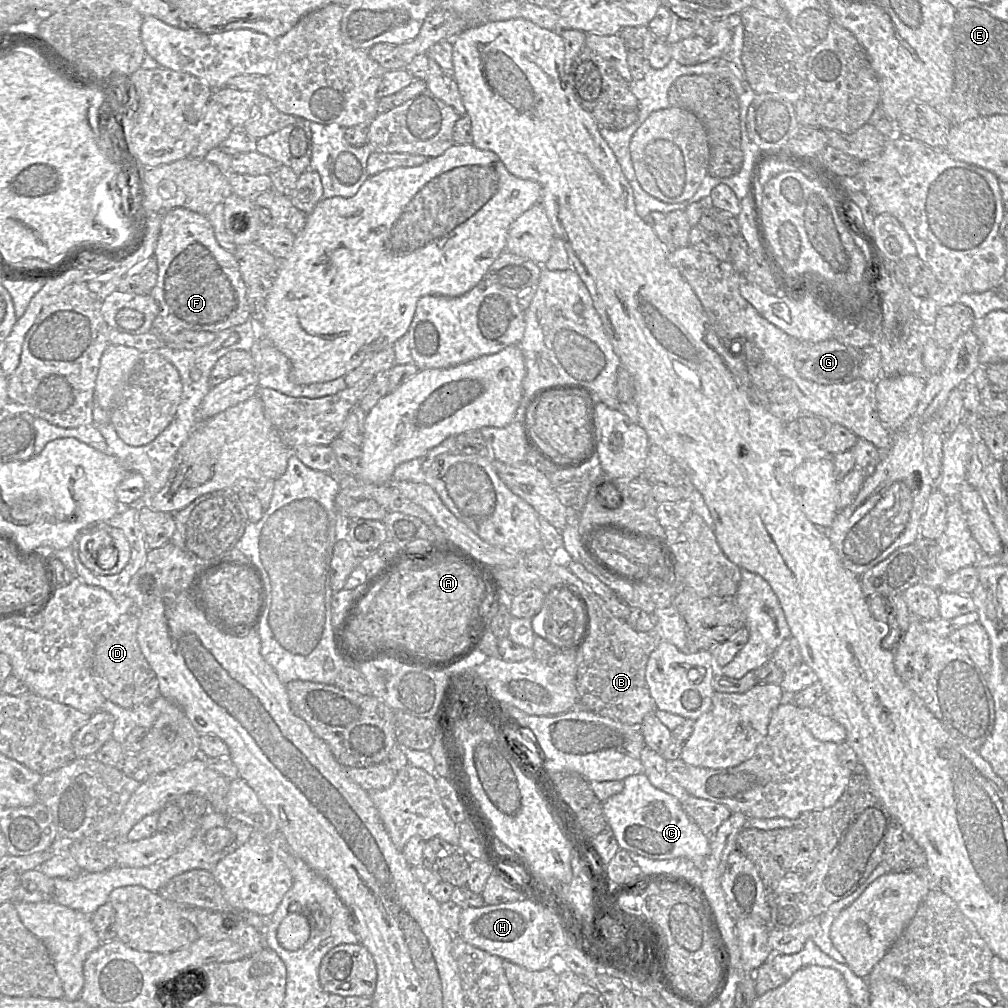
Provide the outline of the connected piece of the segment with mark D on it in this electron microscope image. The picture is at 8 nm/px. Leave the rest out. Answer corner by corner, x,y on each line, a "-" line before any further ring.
138,611
124,615
99,639
92,658
91,672
98,690
106,700
124,708
151,704
161,695
158,678
139,647
138,626

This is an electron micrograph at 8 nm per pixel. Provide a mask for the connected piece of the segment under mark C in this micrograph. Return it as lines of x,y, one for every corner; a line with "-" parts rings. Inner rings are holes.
645,774
623,780
623,790
602,802
603,813
620,849
654,860
687,858
703,871
710,839
686,814
681,801
654,787

